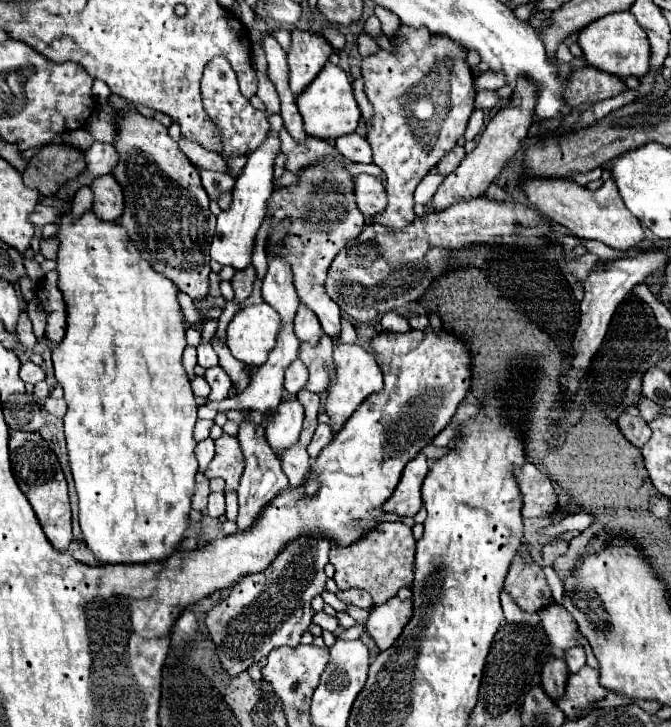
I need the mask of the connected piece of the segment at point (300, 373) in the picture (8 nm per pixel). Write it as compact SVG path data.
M296 359L288 369L286 369L286 379L284 379L284 389L292 395L296 395L308 381L308 367L300 359Z

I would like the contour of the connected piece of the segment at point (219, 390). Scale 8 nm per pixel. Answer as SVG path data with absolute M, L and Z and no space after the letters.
M222 367L206 369L206 381L210 385L210 401L222 401L228 397L228 391L232 387L232 379Z

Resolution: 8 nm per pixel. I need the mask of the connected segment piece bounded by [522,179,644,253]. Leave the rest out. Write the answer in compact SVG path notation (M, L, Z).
M526 179L522 181L522 189L528 201L544 213L548 219L568 227L576 237L596 239L616 251L630 251L634 245L642 243L644 233L640 221L626 209L614 179L608 179L600 189L590 191L580 187L572 179Z

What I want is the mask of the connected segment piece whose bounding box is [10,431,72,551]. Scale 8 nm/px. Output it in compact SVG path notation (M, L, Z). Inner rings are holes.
M10 431L10 463L12 473L20 491L30 501L48 541L58 551L66 551L72 541L72 527L70 527L70 503L68 503L68 487L60 463L48 443L40 437L40 433L26 433L26 431Z

